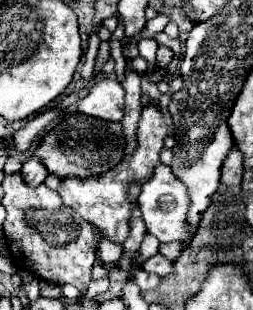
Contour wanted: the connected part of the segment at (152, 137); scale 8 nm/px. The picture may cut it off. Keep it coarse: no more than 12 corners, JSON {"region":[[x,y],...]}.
{"region":[[145,106],[137,146],[101,176],[63,178],[65,206],[103,238],[129,236],[127,190],[143,186],[169,134]]}

